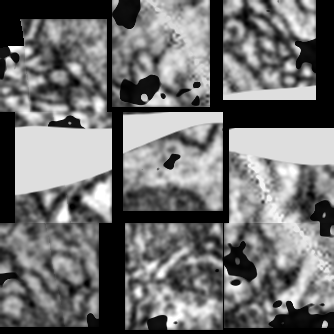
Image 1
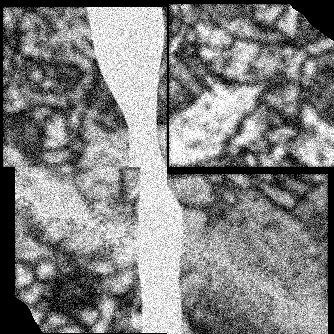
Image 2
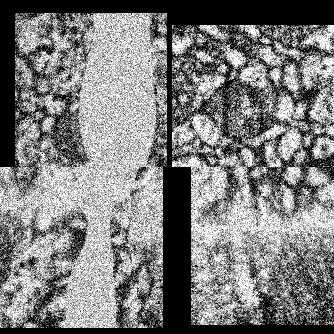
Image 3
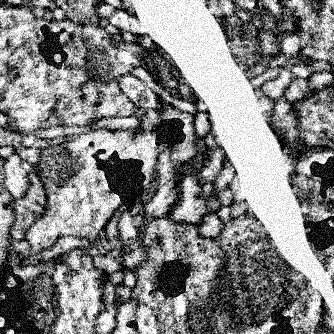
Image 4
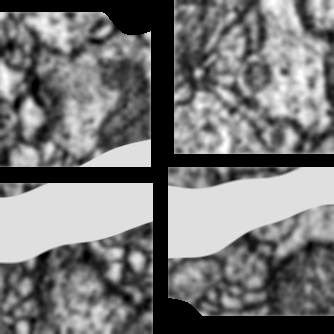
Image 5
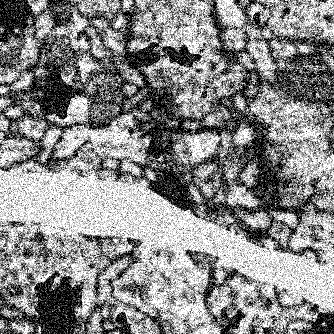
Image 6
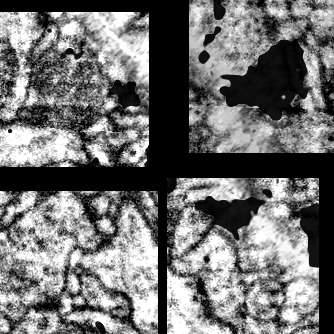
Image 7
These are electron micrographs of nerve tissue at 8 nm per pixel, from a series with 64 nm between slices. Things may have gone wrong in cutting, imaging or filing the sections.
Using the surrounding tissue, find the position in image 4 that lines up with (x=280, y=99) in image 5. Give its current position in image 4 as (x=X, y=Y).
(x=90, y=164)

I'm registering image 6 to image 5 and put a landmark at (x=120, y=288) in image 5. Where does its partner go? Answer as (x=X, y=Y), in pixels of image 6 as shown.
(x=212, y=15)

